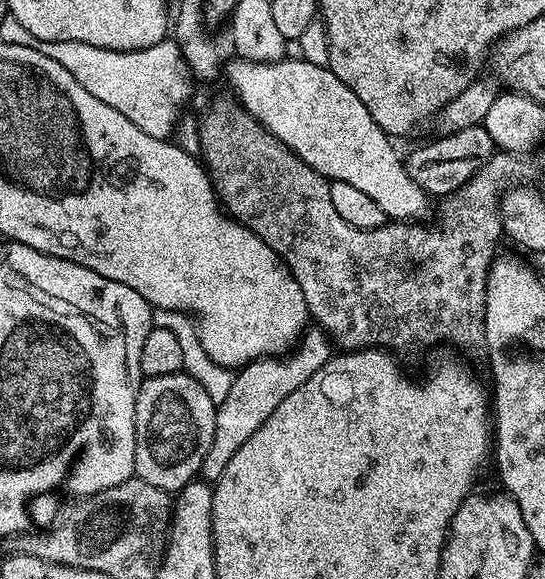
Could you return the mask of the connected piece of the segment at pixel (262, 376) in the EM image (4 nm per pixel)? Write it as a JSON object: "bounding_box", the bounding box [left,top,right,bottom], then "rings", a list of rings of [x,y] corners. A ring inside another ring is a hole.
{"bounding_box":[200,328,332,480],"rings":[[[310,328],[303,333],[300,341],[285,356],[271,356],[258,358],[249,362],[235,373],[232,388],[228,396],[217,403],[216,432],[212,436],[212,448],[208,448],[208,456],[204,456],[204,464],[200,471],[201,477],[206,480],[216,480],[224,472],[228,460],[240,452],[244,440],[280,408],[280,404],[305,384],[332,356],[332,343],[326,331],[321,328]]]}

